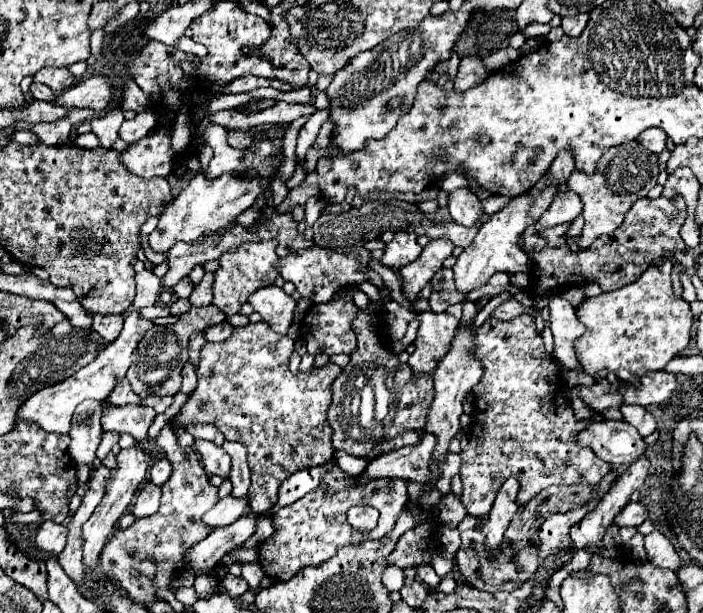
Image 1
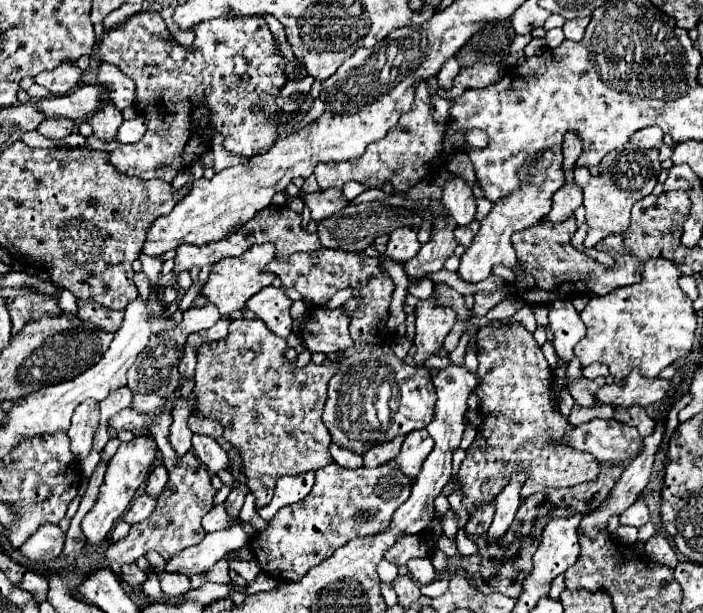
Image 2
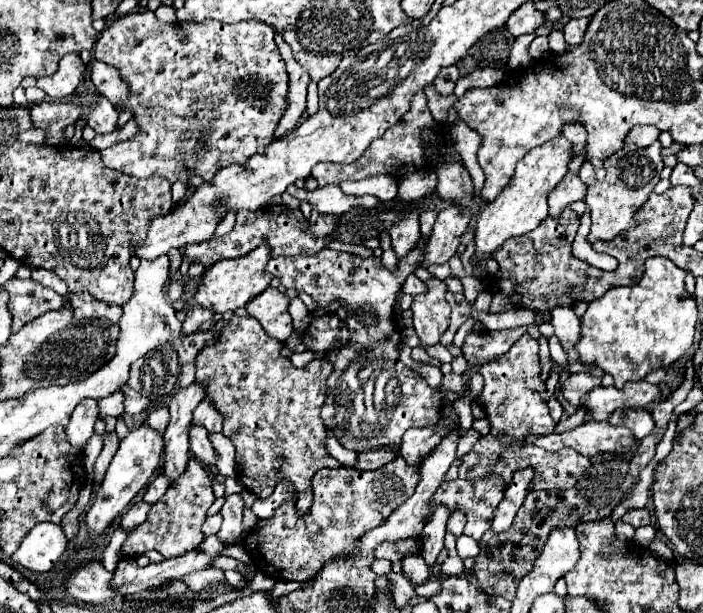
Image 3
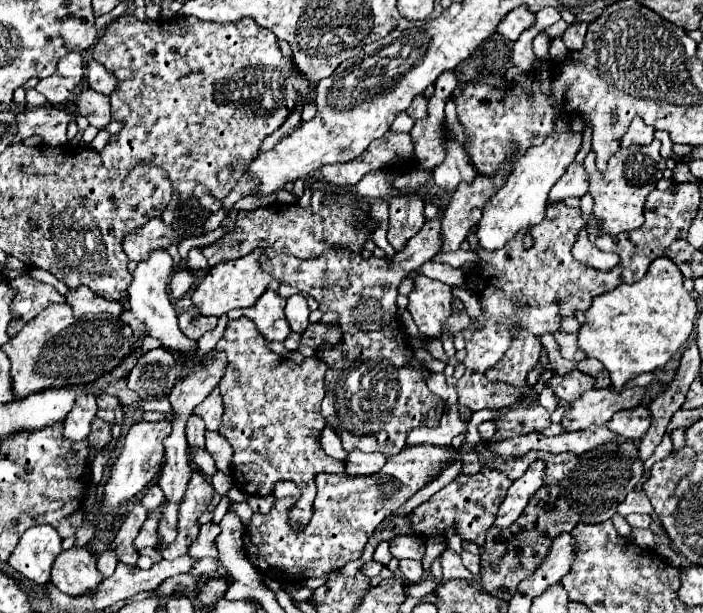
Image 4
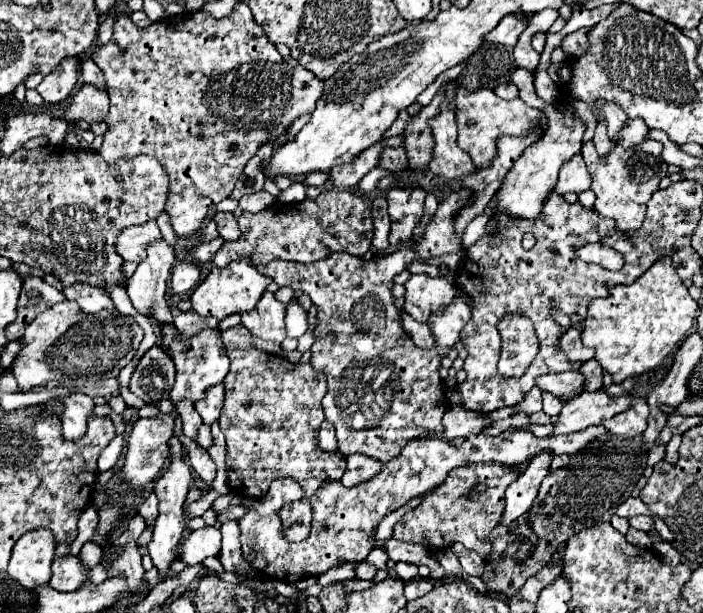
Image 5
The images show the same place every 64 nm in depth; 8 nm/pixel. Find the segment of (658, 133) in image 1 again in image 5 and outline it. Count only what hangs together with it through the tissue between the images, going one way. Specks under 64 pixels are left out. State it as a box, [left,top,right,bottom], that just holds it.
[618,118,648,148]

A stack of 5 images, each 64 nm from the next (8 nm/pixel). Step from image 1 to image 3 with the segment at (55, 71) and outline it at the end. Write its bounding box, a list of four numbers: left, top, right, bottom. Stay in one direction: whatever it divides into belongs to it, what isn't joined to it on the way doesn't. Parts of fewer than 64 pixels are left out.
[36,54,86,100]

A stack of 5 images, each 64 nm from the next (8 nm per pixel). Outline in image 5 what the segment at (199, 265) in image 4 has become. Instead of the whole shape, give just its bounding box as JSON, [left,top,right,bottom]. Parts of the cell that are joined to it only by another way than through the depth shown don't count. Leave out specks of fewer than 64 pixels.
[192,238,224,266]

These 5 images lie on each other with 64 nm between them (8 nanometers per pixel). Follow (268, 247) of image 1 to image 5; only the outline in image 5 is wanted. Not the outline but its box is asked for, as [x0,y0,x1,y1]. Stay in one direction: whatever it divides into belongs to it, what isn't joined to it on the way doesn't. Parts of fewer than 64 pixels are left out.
[190,258,272,320]

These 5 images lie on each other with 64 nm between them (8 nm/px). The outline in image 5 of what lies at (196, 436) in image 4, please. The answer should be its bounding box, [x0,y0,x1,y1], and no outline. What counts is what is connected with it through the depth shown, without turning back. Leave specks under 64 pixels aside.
[174,400,202,440]

